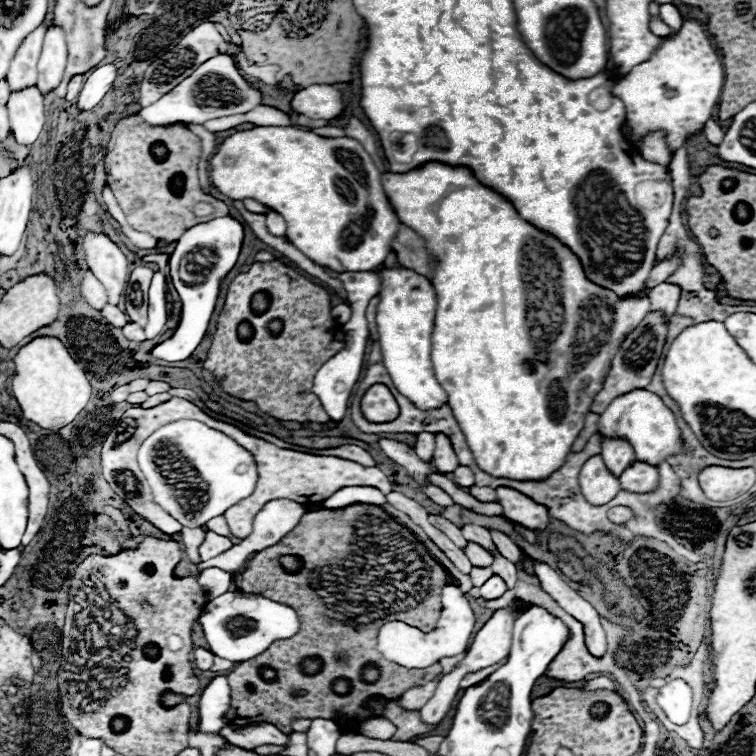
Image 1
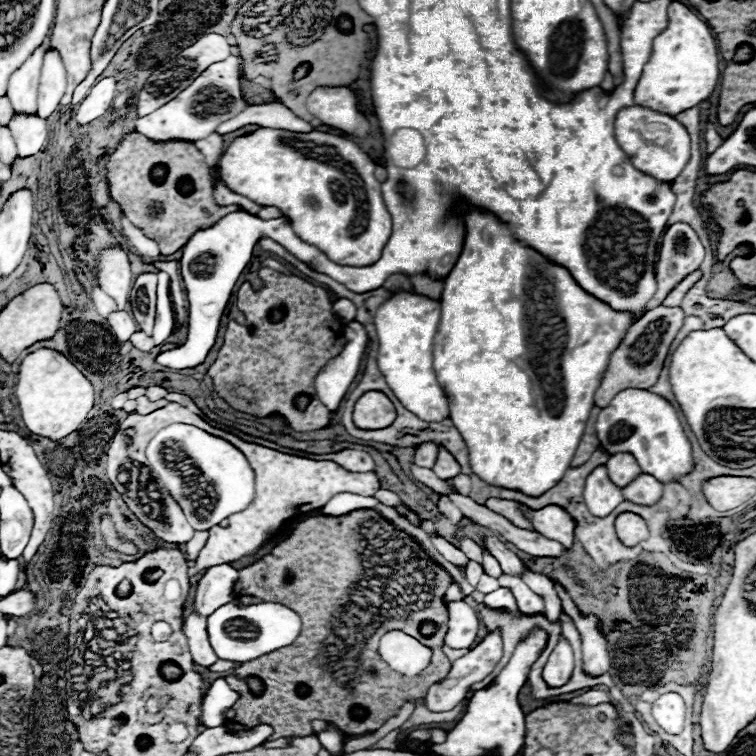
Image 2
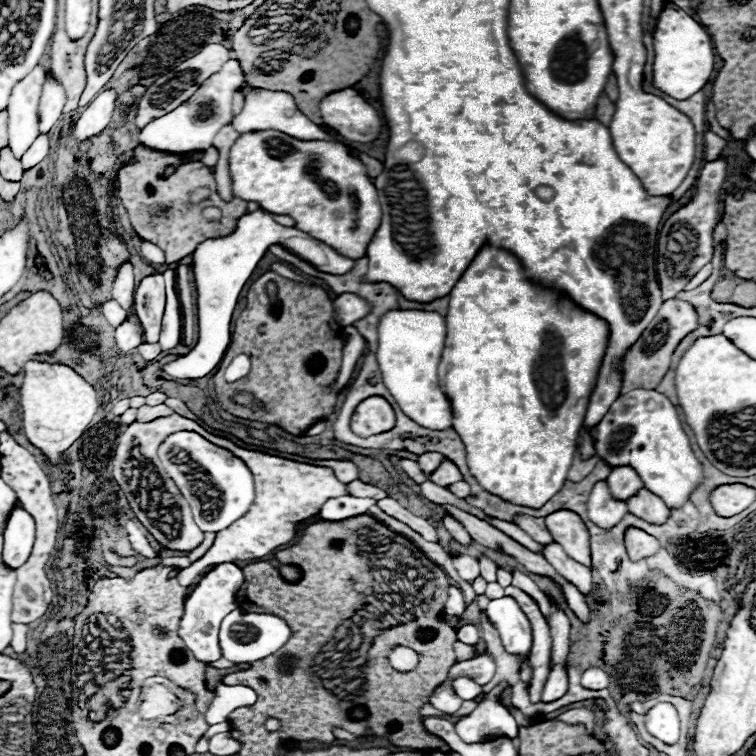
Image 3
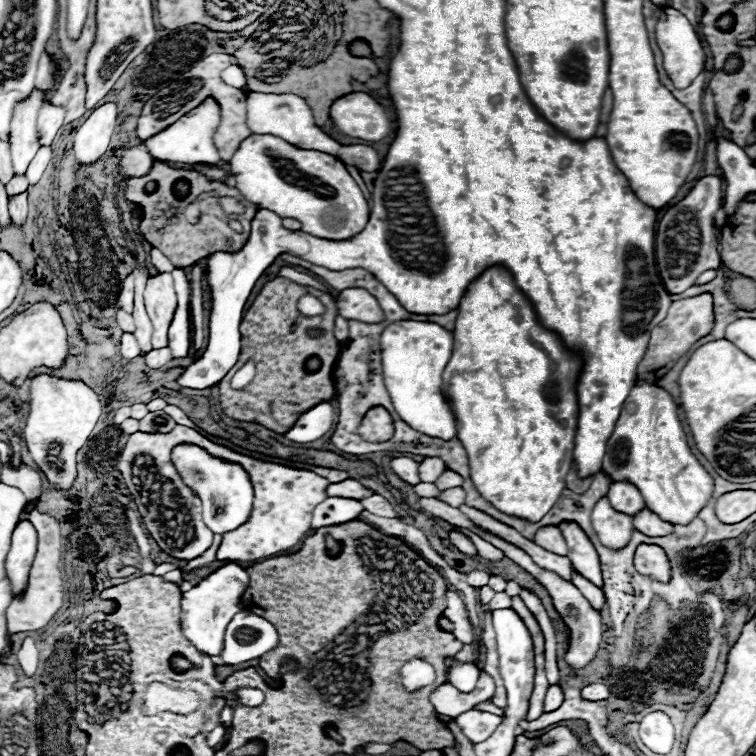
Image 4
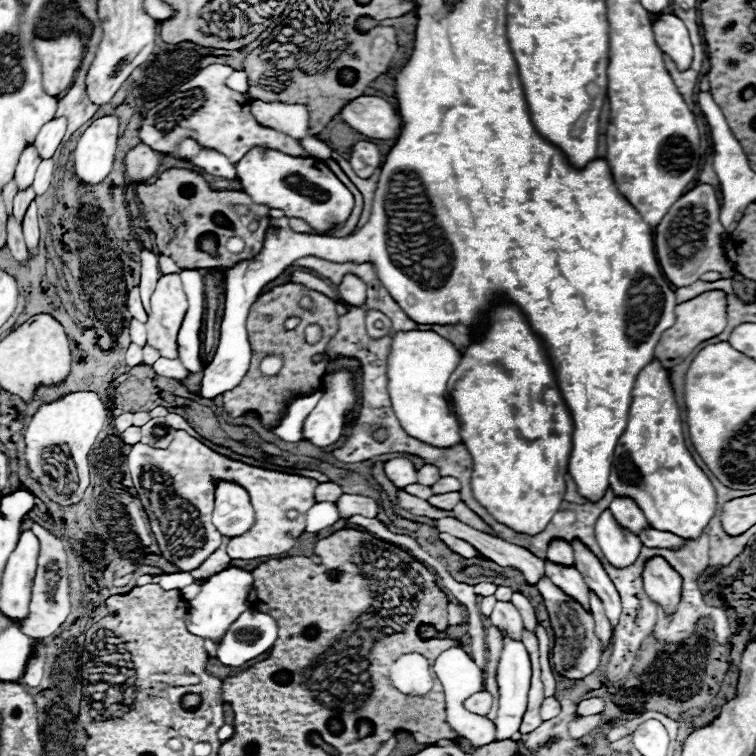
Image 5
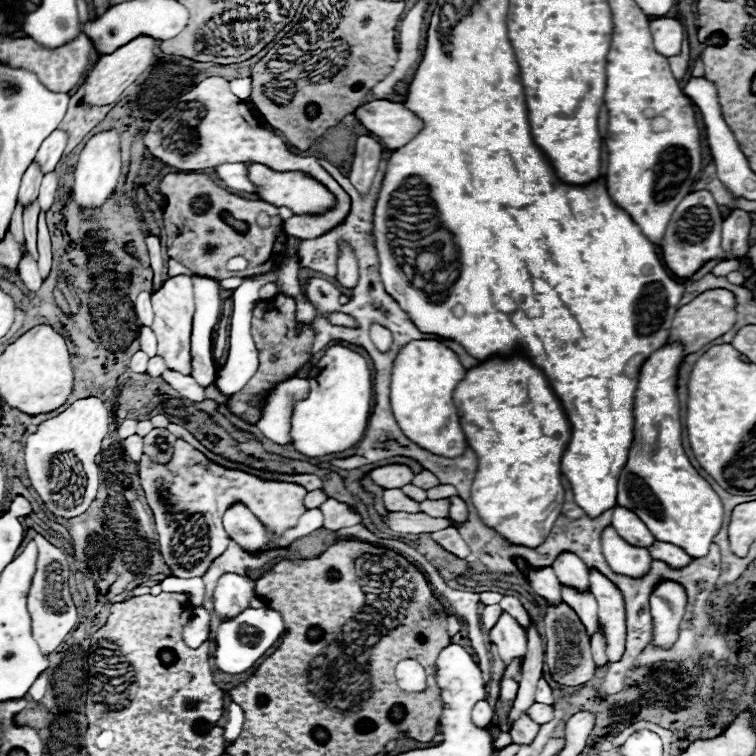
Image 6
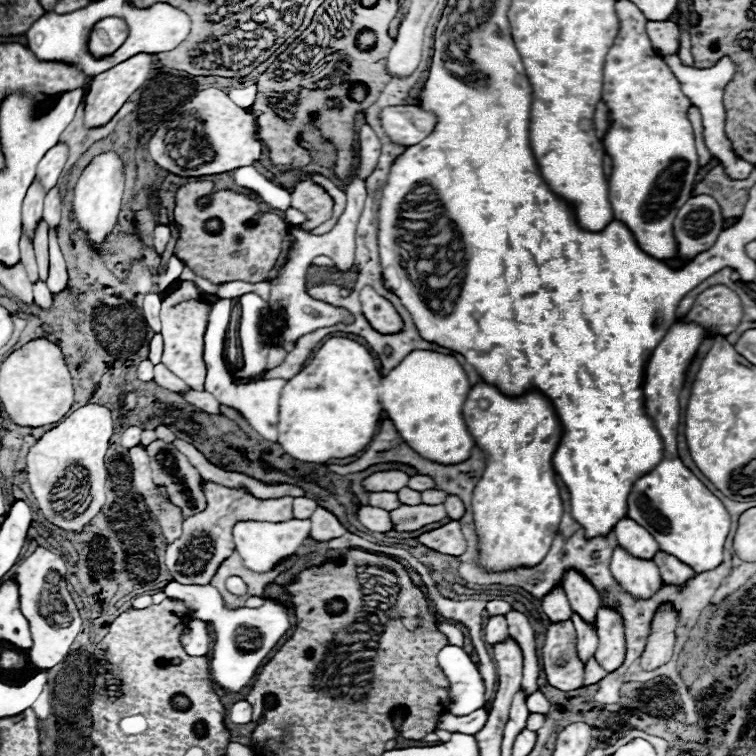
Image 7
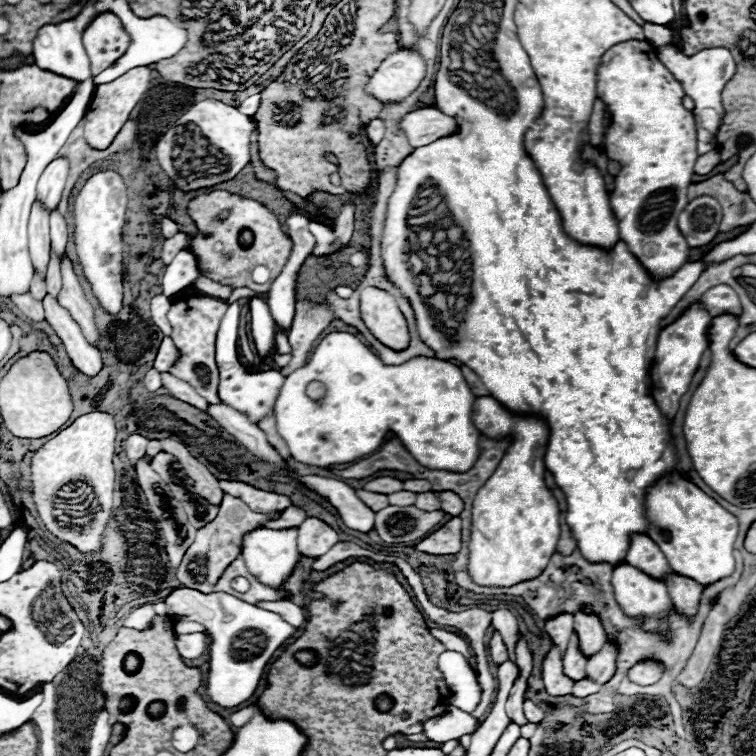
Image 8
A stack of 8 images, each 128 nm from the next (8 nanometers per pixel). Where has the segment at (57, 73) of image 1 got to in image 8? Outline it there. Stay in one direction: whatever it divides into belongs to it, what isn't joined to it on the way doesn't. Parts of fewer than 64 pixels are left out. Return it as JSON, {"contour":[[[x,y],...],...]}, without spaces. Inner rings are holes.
{"contour":[[[54,158],[38,180],[38,200],[48,208],[54,210],[62,198],[62,190],[68,178],[68,158]]]}

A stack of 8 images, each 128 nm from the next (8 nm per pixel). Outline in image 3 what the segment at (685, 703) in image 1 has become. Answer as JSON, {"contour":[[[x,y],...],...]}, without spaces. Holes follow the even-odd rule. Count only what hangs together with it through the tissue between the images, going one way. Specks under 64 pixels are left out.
{"contour":[[[660,702],[646,712],[646,728],[652,736],[666,744],[674,744],[680,738],[680,718],[670,702]]]}

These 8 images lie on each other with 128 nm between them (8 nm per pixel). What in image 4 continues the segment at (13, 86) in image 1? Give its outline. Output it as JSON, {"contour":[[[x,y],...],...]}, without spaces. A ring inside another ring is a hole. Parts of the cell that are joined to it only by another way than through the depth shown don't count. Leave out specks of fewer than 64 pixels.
{"contour":[[[34,88],[28,98],[14,106],[12,122],[10,122],[10,154],[16,174],[24,174],[30,160],[38,152],[38,132],[36,132],[36,116],[42,106],[44,92]]]}

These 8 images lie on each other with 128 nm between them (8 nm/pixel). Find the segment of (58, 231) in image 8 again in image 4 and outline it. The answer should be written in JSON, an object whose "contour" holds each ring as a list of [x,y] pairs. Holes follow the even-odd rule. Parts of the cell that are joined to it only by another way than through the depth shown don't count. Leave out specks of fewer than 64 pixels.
{"contour":[[[40,146],[36,156],[32,158],[28,170],[26,170],[26,178],[30,180],[30,184],[36,184],[42,178],[44,170],[50,162],[52,162],[52,148],[50,146]]]}

